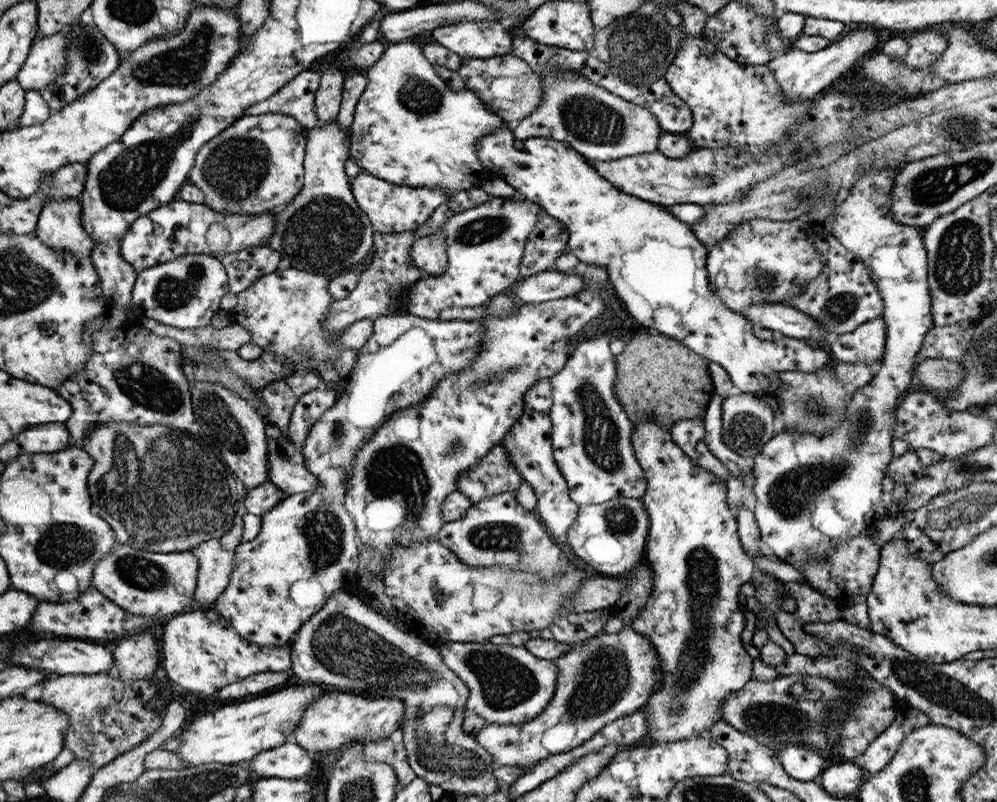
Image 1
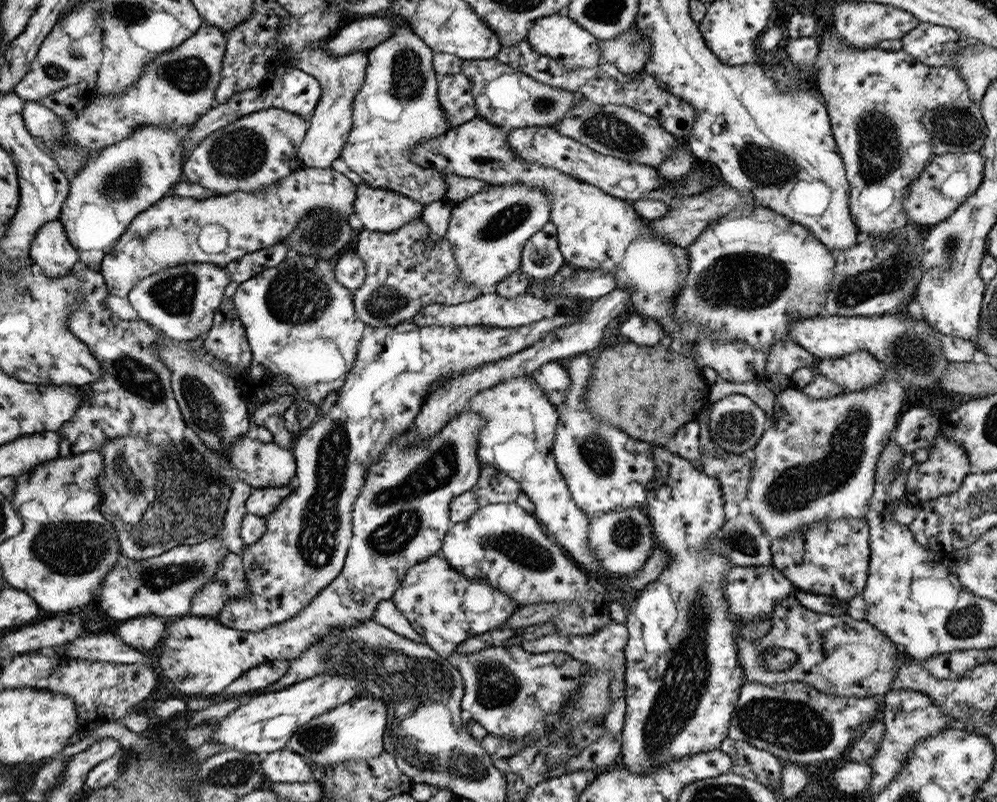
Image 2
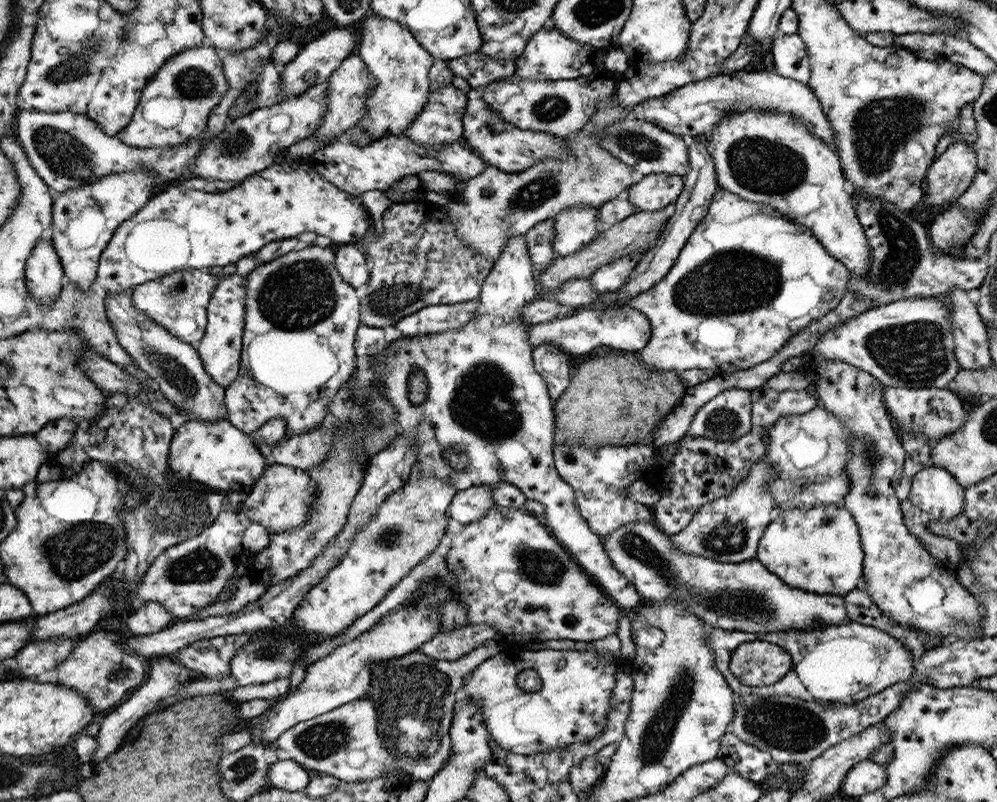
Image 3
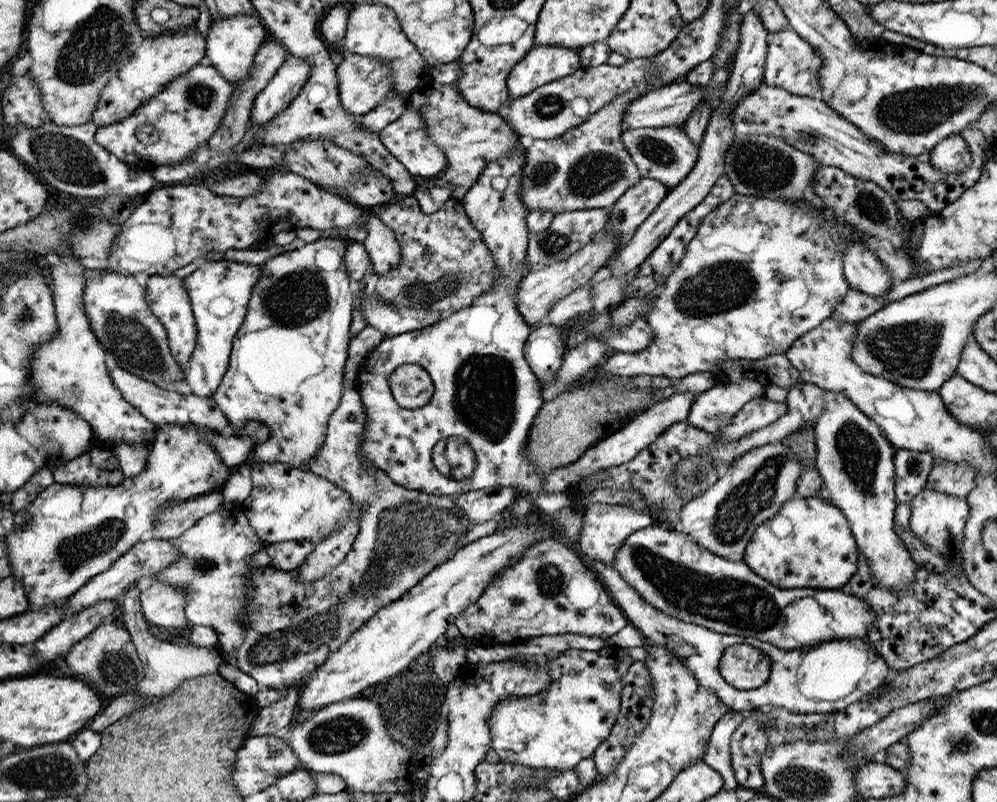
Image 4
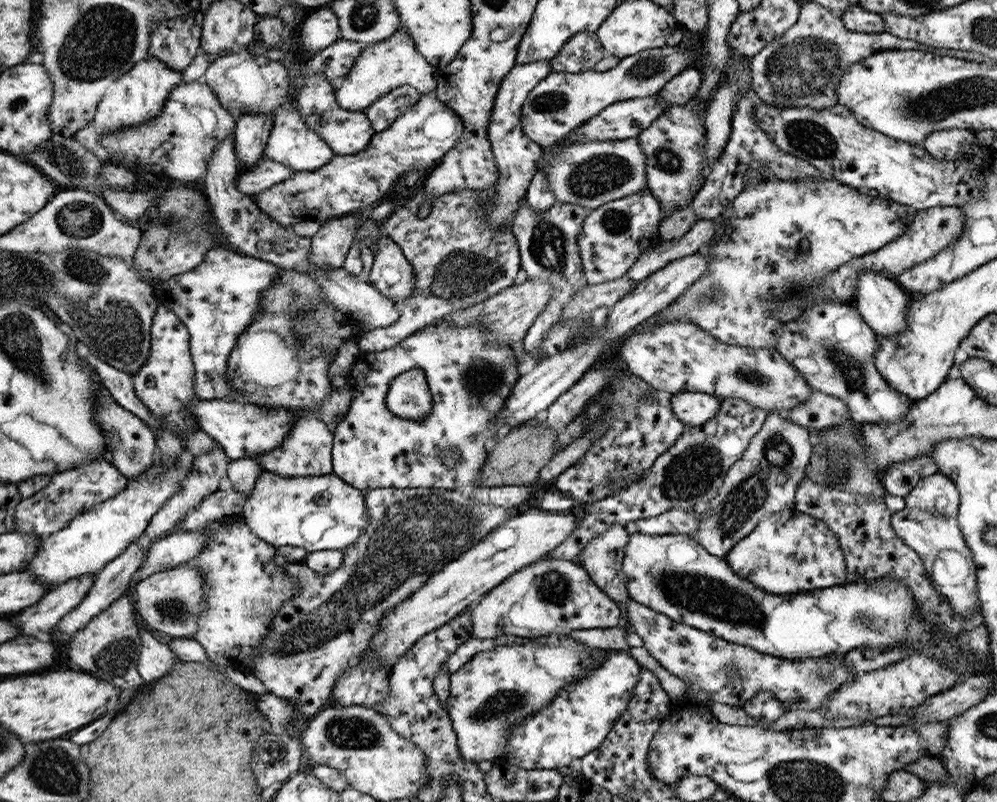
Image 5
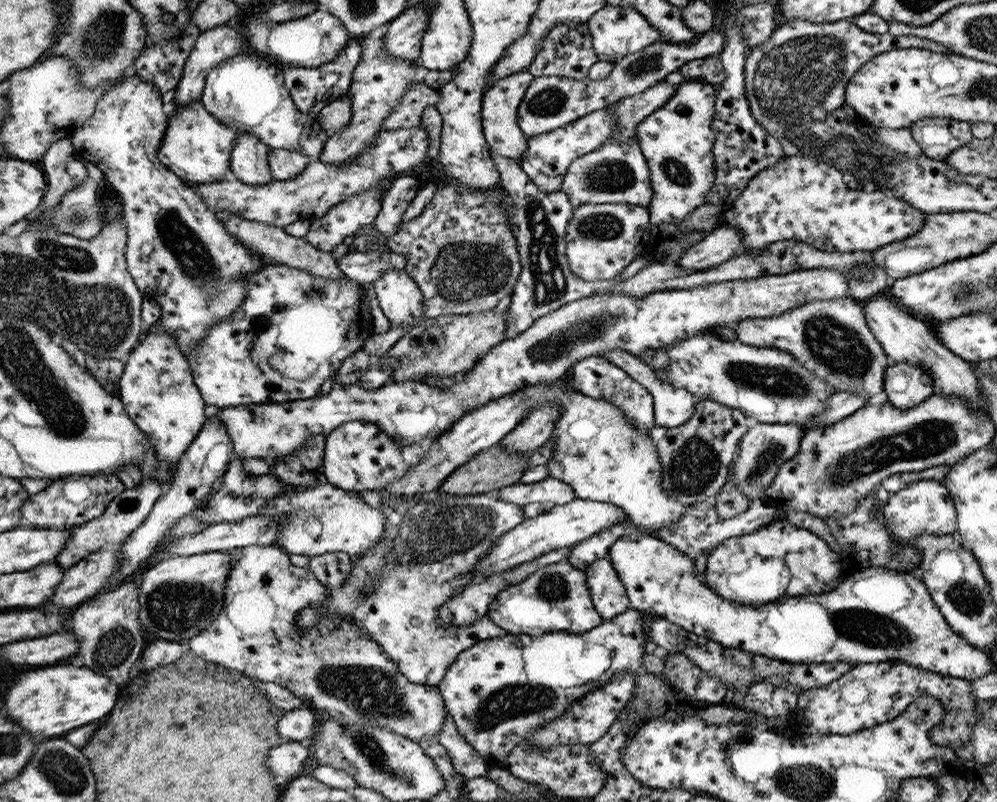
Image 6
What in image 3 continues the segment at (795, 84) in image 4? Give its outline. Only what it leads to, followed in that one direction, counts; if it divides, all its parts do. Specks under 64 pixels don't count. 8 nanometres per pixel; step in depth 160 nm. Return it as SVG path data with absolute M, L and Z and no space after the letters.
M796 34L777 35L771 45L776 74L808 84L811 77L809 54L805 43Z

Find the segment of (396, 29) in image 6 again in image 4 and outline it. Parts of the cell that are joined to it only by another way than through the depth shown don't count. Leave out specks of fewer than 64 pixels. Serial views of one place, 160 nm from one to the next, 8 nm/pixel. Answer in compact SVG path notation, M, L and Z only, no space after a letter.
M345 53L344 61L337 66L337 88L342 106L354 116L374 110L395 88L393 70L379 58Z

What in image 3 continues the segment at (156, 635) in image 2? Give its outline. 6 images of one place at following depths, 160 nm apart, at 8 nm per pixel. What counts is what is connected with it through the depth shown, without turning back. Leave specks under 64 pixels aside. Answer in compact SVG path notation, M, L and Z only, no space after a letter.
M148 601L128 616L127 625L134 636L139 637L165 629L172 620L174 620L173 614L169 613L162 603Z

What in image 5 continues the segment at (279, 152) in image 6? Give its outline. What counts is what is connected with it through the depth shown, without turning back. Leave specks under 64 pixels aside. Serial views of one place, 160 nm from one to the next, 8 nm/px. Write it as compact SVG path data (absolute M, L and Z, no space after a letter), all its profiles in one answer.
M264 159L256 167L242 171L237 177L236 186L240 192L250 197L270 189L272 185L286 180L291 175L292 170L288 165Z

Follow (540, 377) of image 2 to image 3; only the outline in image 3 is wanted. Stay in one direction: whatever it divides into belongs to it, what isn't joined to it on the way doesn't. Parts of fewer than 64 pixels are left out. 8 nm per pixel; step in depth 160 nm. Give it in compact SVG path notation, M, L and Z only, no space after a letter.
M539 344L534 348L535 370L546 380L553 400L557 399L572 381L568 360L570 355L558 346Z

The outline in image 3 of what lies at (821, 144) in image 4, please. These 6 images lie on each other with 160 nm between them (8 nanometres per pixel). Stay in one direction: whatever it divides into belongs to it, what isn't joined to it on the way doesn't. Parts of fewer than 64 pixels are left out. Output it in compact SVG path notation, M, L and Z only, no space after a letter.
M770 72L721 73L701 81L691 82L661 97L650 98L633 108L633 117L651 122L664 130L689 139L691 136L709 136L723 116L737 110L761 110L762 112L783 112L799 118L814 136L835 149L835 130L826 118L823 106L813 90L806 84L794 82Z

